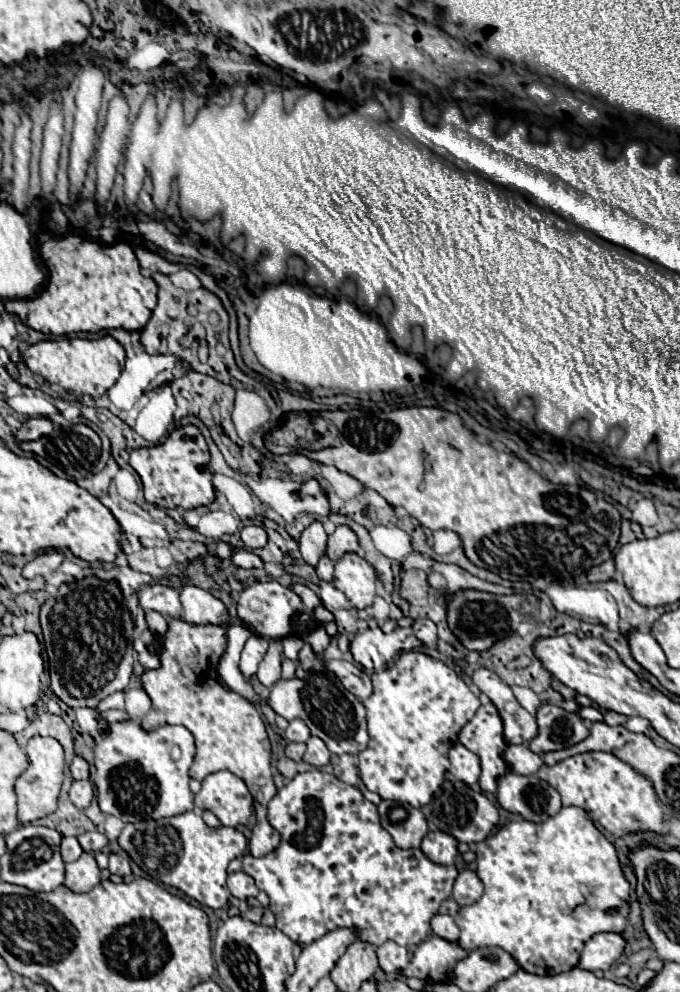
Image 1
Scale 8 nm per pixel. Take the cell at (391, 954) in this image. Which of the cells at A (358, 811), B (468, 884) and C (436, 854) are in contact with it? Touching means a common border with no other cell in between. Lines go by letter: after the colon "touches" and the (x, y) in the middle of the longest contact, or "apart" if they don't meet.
A: touches (396, 943)
B: apart
C: apart

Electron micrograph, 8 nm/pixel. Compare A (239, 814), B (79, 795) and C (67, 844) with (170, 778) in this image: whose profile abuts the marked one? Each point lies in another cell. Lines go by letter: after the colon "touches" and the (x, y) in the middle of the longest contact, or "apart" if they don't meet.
A: touches (193, 802)
B: touches (93, 786)
C: apart

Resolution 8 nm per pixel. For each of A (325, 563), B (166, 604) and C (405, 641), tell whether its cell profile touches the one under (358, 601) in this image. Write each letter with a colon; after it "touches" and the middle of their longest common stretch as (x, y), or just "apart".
A: touches (333, 571)
B: apart
C: apart

